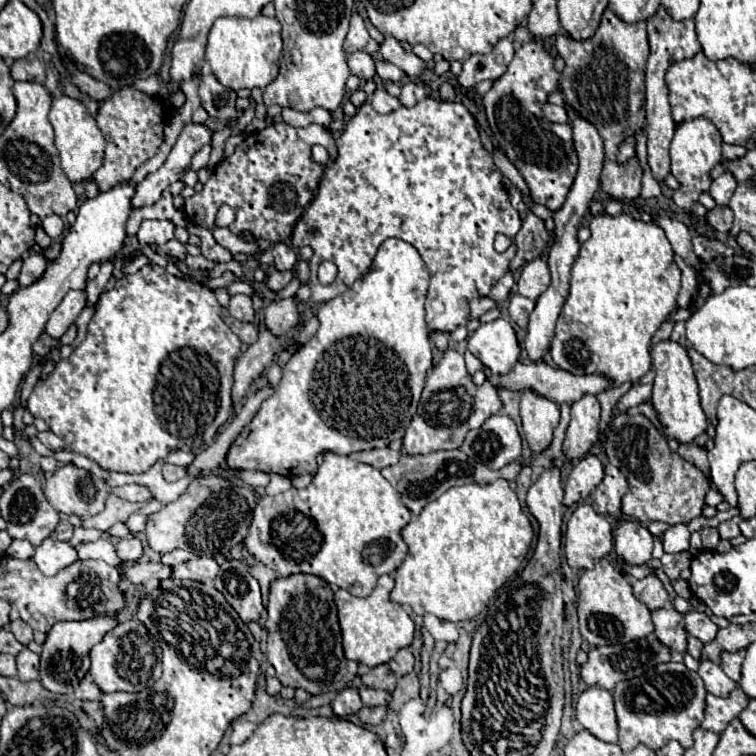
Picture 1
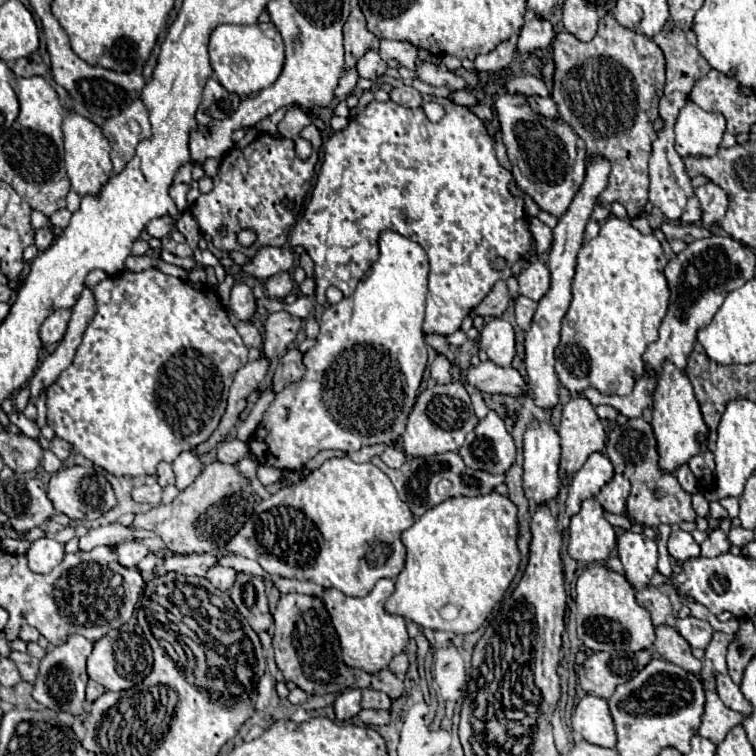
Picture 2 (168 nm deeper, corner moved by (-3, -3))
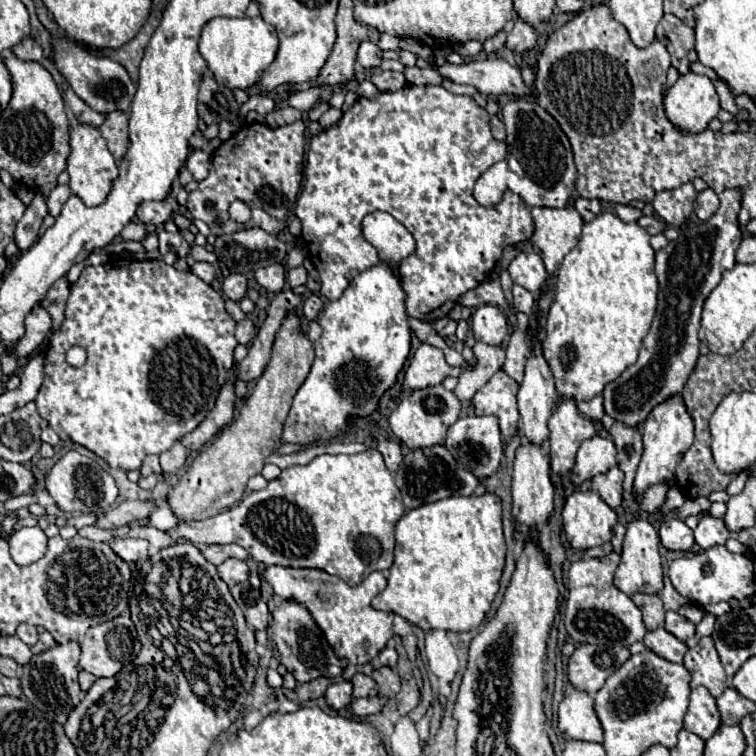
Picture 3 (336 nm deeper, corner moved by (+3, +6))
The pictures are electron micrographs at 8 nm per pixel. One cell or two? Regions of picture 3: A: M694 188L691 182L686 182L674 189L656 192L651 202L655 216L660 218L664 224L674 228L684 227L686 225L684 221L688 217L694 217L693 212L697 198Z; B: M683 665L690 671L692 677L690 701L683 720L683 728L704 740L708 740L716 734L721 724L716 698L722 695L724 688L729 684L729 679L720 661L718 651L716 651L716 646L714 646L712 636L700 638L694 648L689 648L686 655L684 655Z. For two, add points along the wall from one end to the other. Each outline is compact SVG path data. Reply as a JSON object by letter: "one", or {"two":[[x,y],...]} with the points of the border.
{"A":"one","B":{"two":[[691,688],[701,684],[715,698]]}}

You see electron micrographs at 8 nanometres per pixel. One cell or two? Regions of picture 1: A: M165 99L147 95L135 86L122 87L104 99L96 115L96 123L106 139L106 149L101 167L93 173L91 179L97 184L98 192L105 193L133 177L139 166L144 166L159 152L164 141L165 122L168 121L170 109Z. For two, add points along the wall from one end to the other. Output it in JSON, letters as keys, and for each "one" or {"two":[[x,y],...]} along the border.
{"A":"one"}

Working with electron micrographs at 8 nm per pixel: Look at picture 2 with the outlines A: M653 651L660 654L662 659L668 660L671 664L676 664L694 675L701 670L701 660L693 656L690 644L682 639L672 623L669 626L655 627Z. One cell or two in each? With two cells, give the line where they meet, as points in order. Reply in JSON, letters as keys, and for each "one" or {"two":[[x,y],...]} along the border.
{"A":"one"}

